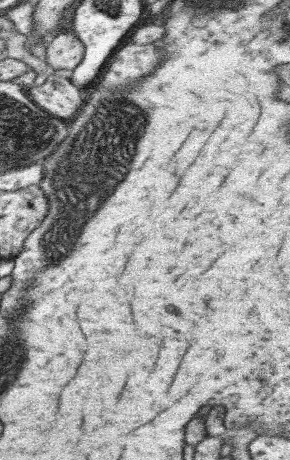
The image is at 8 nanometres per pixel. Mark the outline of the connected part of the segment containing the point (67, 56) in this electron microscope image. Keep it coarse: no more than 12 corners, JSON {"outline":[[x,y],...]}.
{"outline":[[60,34],[45,45],[53,72],[73,72],[85,46],[72,34]]}

